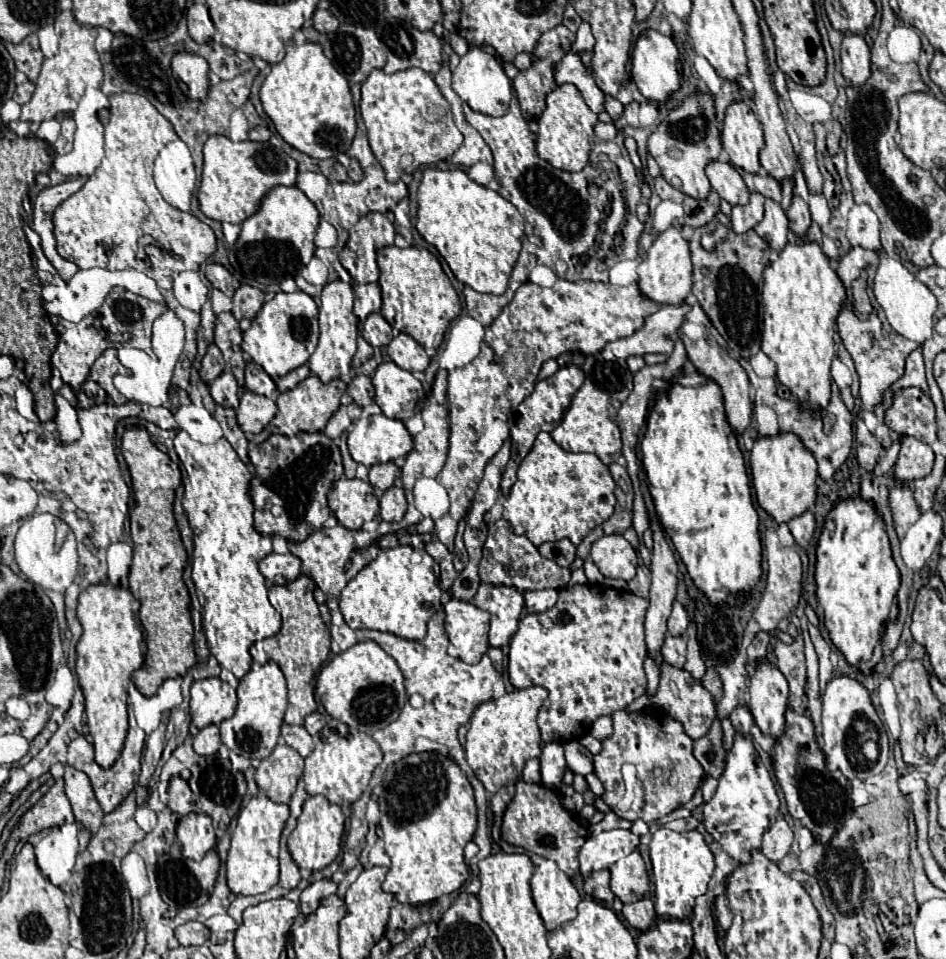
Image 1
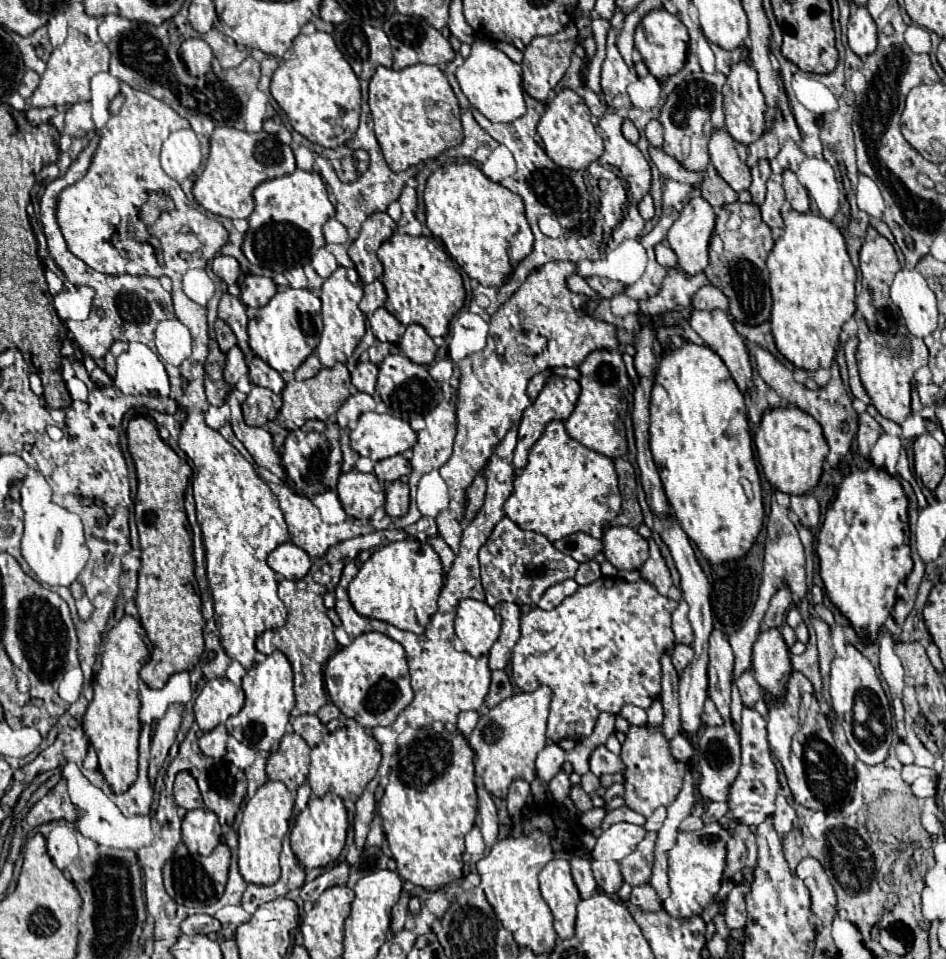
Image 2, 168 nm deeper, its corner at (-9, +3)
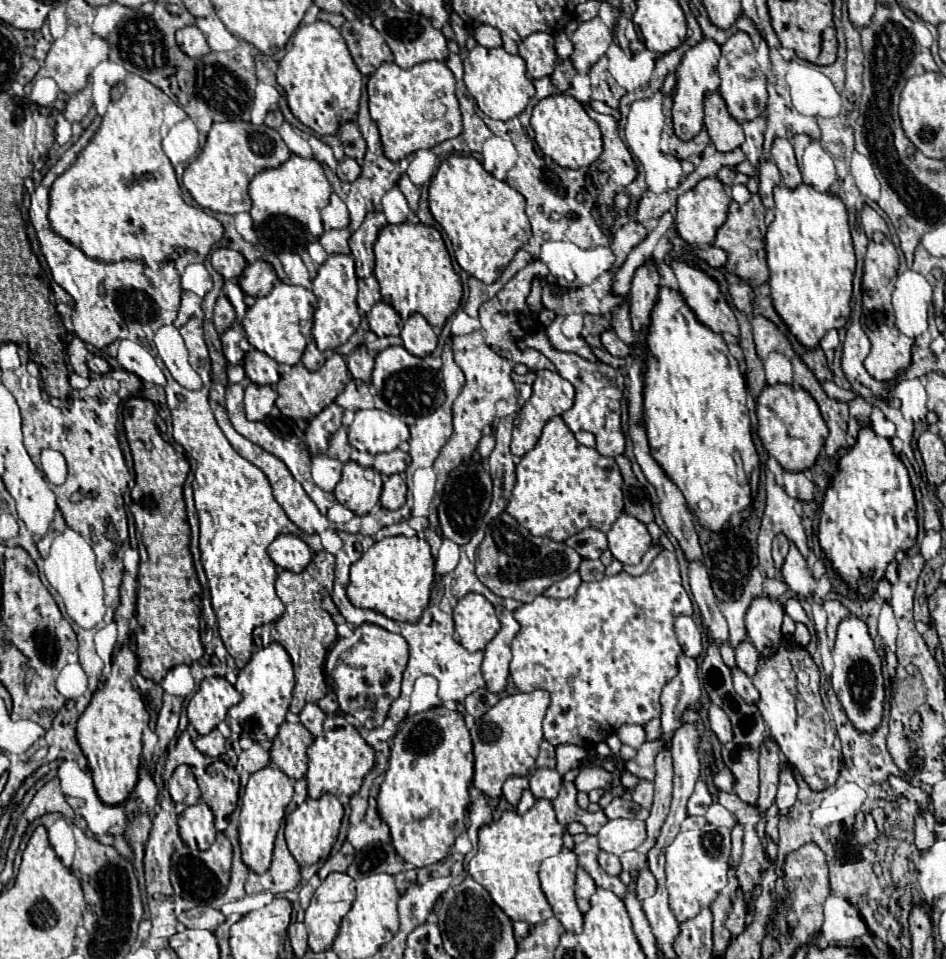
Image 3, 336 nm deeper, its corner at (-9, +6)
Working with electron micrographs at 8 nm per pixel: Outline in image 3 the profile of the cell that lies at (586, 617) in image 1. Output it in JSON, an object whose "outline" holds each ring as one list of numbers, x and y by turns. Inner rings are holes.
{"outline":[[661,551,653,563,647,567,647,571,639,577,633,577,625,571,621,571,615,577,603,577,601,581,593,581,593,583,581,583,581,587,577,589,577,593,573,597,567,599,551,599,551,597,537,597,533,603,525,603,519,609,515,609,515,619,521,625,519,633,515,635,513,643,511,643,511,651,513,651,513,659,511,659,511,679,517,685,519,691,535,691,535,689,543,689,551,693,551,705,547,709,547,715,543,719,543,735,551,745,565,745,565,743,575,743,581,747,593,747,591,743,599,743,605,741,609,735,613,735,621,725,625,723,637,723,637,725,645,725,649,723,653,717,659,717,659,695,661,689,667,685,669,679,675,677,675,673,679,673,677,667,677,657,681,653,681,645,675,637,675,629,673,623,679,615,693,615,693,603,687,595,687,591,681,585,681,575,679,575,679,563,673,551]]}

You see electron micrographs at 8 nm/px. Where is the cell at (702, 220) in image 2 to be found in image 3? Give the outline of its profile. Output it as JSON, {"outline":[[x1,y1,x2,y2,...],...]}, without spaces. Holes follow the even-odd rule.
{"outline":[[705,177,701,179,691,191,679,197,677,201,677,231,689,245,711,245,715,241,717,229,727,219,731,197,725,189,725,185,717,177]]}

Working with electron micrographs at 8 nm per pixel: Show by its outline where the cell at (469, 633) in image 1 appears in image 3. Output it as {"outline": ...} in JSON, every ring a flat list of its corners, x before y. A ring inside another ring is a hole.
{"outline":[[467,593,461,597,453,609,453,619,459,643,467,651,485,649,501,627,493,605,479,593]]}

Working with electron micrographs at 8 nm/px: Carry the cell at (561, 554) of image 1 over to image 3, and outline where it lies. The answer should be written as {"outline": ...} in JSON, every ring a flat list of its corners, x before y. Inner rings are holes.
{"outline":[[591,527,569,537,565,543,573,547,583,559,599,559,601,553,607,549,605,533,599,529,591,529]]}

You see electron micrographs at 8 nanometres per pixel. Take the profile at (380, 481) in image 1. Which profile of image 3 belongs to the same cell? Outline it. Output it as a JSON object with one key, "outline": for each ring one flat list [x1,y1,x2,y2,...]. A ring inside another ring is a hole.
{"outline":[[401,449,389,451,389,453,379,453,375,455,373,469,377,469,381,475,393,475,393,473,403,473,409,465,411,457,409,453,403,453]]}

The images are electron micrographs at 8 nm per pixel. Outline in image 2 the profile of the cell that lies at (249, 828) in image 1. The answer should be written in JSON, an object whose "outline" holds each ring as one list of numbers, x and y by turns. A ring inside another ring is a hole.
{"outline":[[265,782,255,796,247,802,245,810,243,810,243,822,239,826,239,872,243,876,243,880,247,884,275,884,275,880,279,880,279,854,281,854,281,842,283,836,289,830,289,820,293,816,293,806,295,806,295,798,291,796,291,792,287,790,287,786,283,782]]}

